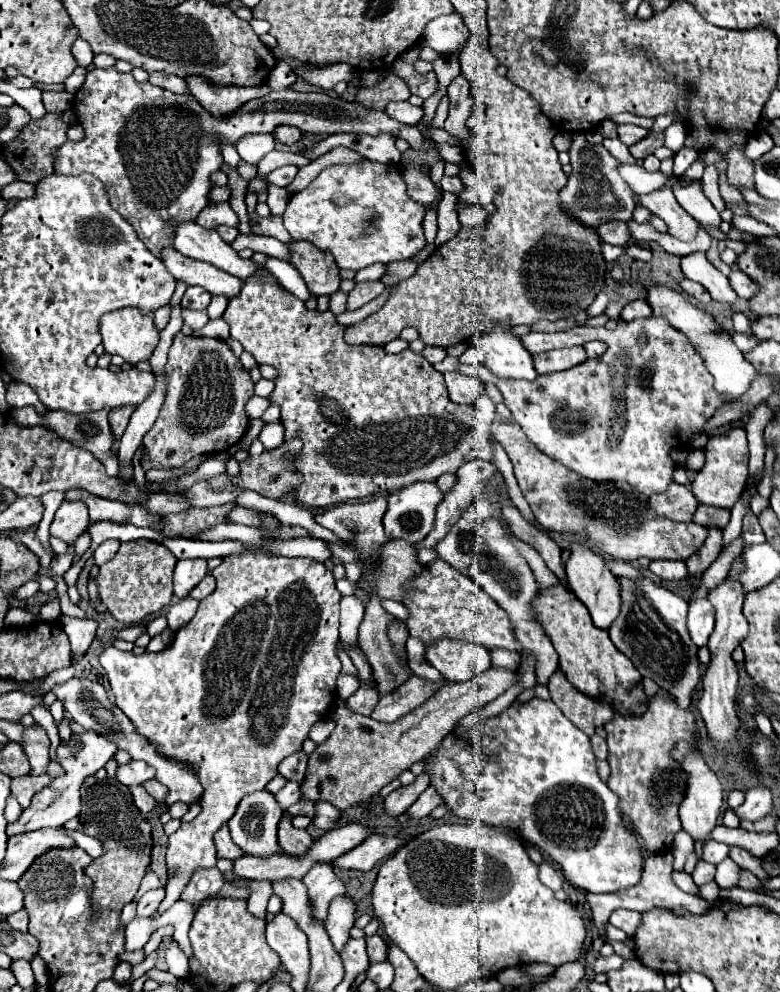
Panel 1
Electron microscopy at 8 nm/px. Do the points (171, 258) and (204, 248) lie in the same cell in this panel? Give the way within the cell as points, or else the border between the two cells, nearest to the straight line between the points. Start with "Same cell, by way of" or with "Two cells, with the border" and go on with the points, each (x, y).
Two cells, with the border (172, 247), (175, 247), (175, 250), (178, 250), (183, 256), (188, 256), (201, 262), (208, 262), (244, 281)

